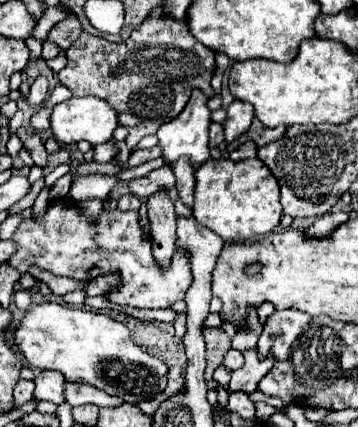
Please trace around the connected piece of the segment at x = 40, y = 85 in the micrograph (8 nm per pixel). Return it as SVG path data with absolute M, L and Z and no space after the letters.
M38 76L30 88L28 94L28 104L30 106L40 106L48 96L48 78L46 76Z

